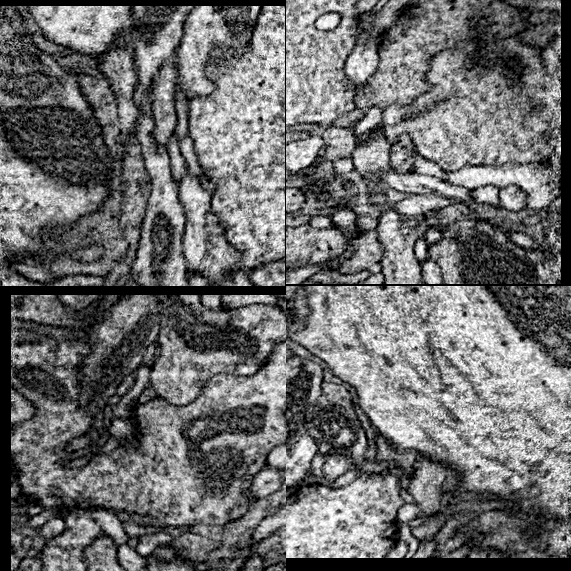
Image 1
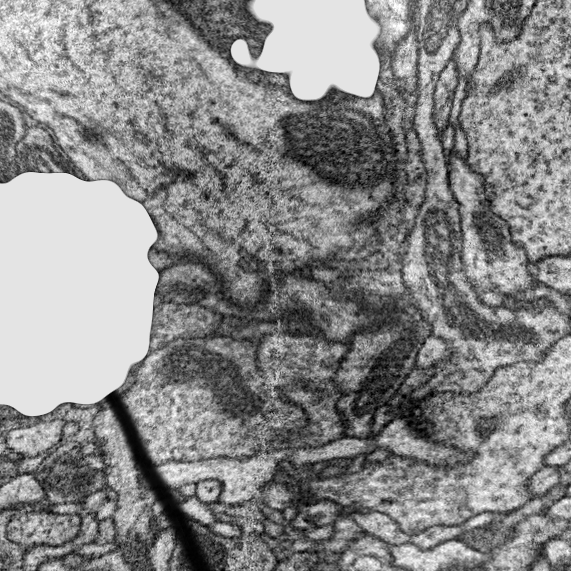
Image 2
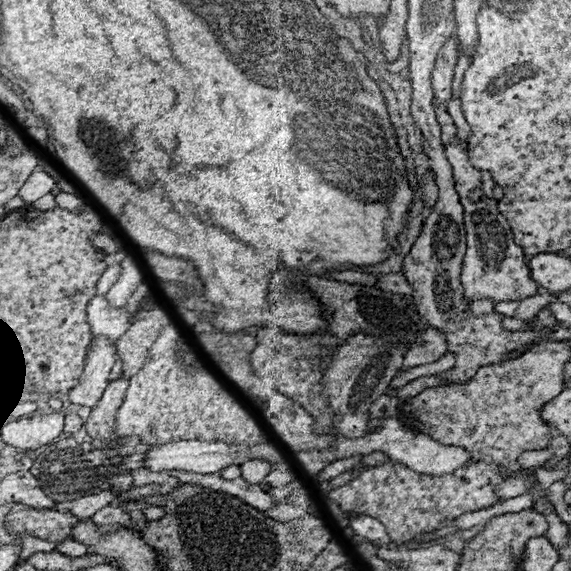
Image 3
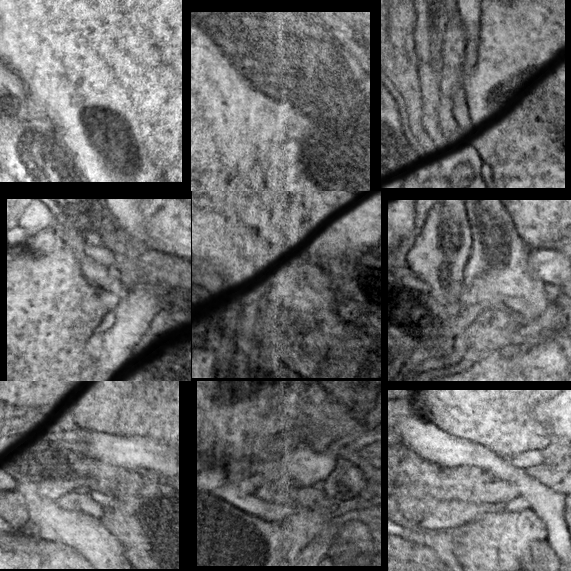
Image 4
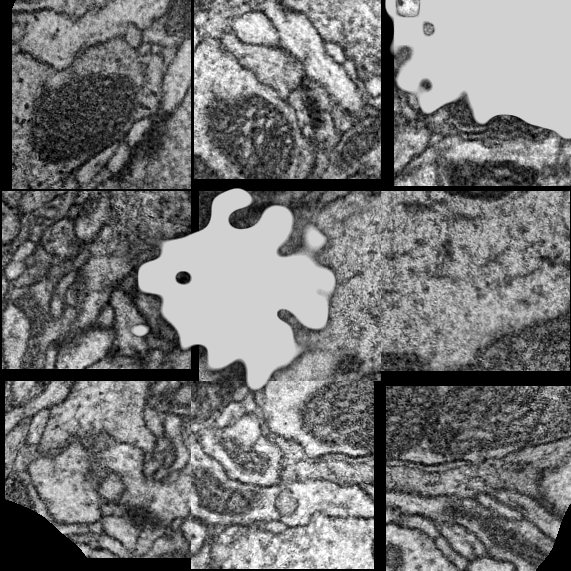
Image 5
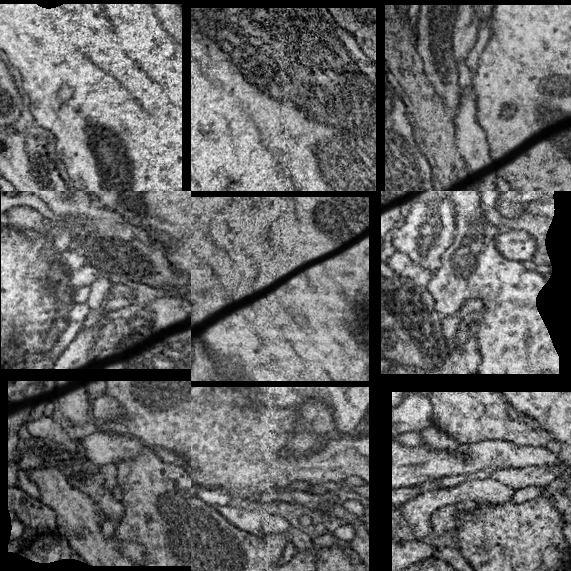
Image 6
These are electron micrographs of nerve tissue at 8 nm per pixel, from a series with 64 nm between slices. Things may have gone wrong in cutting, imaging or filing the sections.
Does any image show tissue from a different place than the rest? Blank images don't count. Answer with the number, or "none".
none

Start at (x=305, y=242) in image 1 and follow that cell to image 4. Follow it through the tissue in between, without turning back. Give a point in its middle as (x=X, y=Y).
(x=12, y=506)

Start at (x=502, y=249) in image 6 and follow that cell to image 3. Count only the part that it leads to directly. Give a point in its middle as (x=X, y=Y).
(x=555, y=273)

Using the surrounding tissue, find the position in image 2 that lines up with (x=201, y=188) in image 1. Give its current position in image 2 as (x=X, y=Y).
(x=474, y=188)

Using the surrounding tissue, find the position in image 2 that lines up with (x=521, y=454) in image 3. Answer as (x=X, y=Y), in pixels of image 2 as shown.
(x=540, y=453)

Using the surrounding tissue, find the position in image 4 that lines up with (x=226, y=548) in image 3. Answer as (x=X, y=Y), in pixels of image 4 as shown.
(x=215, y=550)

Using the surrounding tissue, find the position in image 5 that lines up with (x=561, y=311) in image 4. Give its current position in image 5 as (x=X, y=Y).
(x=150, y=522)

